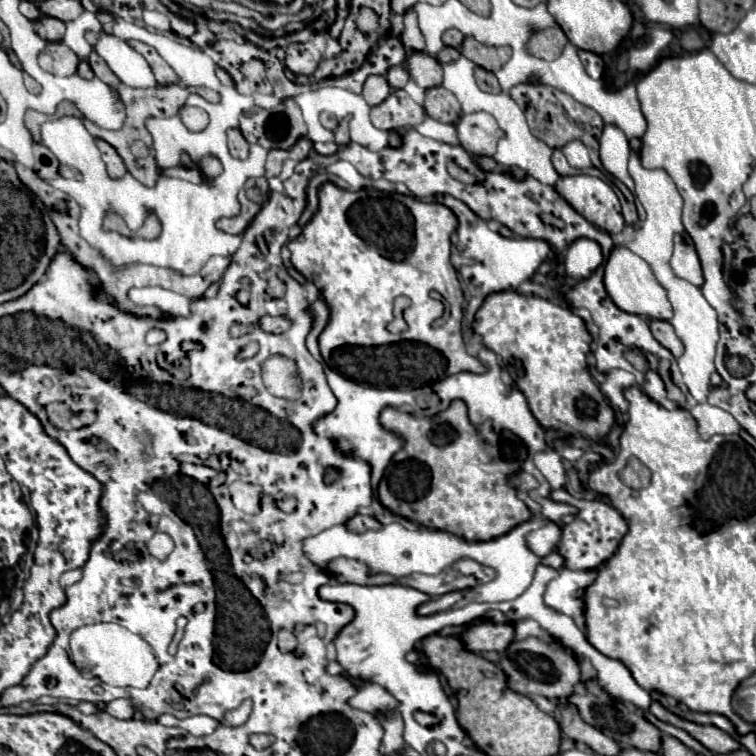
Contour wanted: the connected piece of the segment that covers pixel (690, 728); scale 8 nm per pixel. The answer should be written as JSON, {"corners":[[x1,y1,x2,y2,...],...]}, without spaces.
{"corners":[[652,702,650,712,652,712,658,720,662,720,662,722,668,722,668,724,672,724,672,726,676,726,676,728,686,730,686,732,688,732,690,736,694,736,700,744,704,744,710,752,728,754,728,752,734,752,734,750,740,748,740,744,738,744,732,736,728,736,726,732,722,732,720,728,688,722,688,720,676,716,676,714,668,712,668,710,666,710,662,704,658,704,658,702]]}

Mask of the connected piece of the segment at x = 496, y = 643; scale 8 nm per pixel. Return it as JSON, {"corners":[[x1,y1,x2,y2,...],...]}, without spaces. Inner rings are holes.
{"corners":[[480,622,468,626,460,634,462,644,470,652,502,652,514,640,514,628,510,624]]}

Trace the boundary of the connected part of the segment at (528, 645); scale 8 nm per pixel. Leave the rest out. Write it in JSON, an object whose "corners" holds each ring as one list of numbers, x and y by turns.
{"corners":[[526,638,526,640,514,640,498,658,498,666,504,670,508,678,508,686,520,694,532,696,540,694,546,698,556,698,562,700,574,692,574,686,580,682,580,666,576,658,554,646,546,644,536,638]]}

